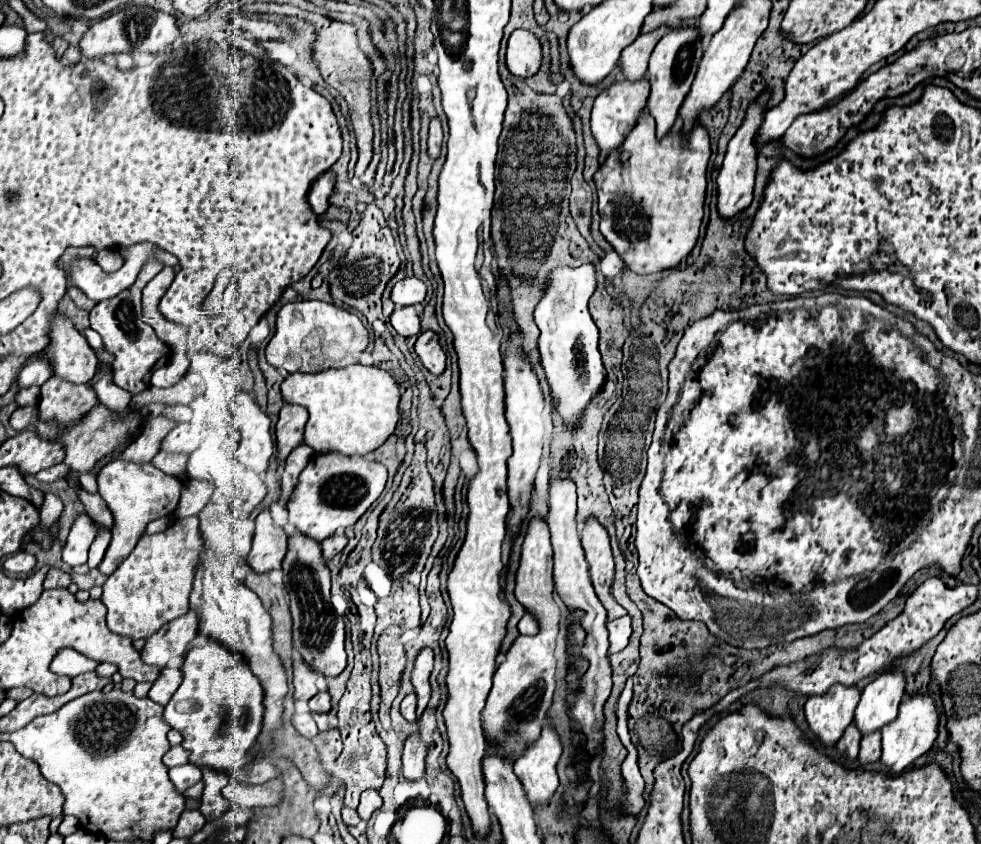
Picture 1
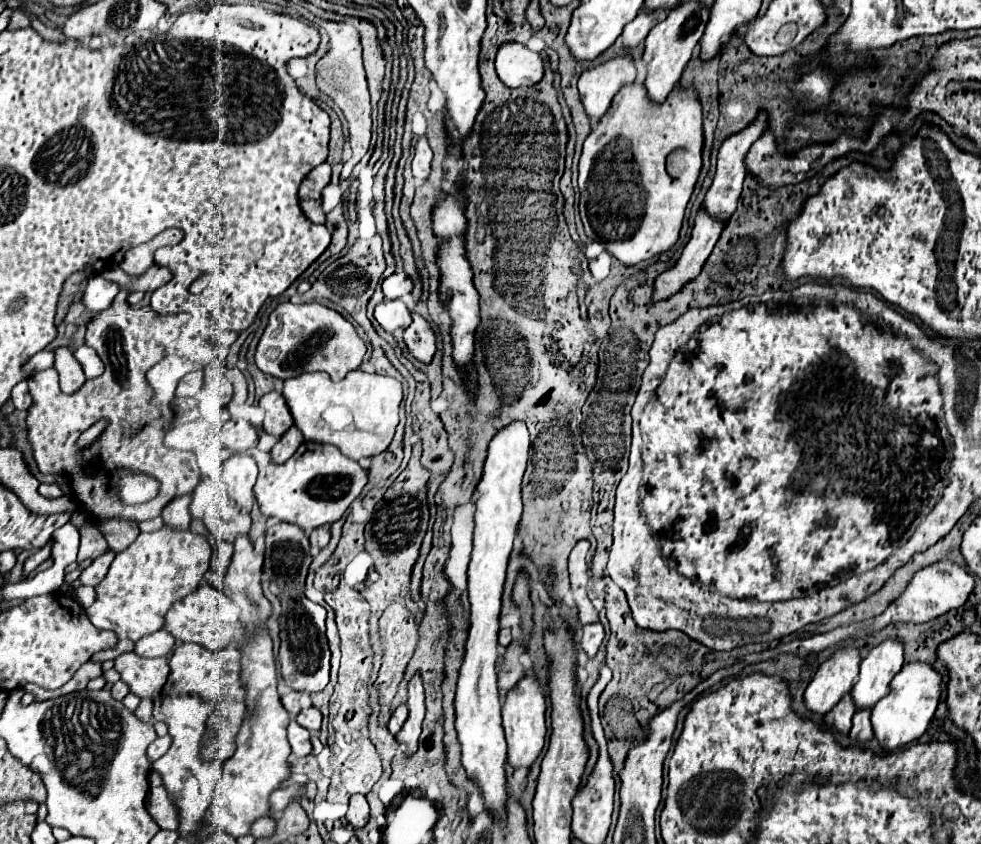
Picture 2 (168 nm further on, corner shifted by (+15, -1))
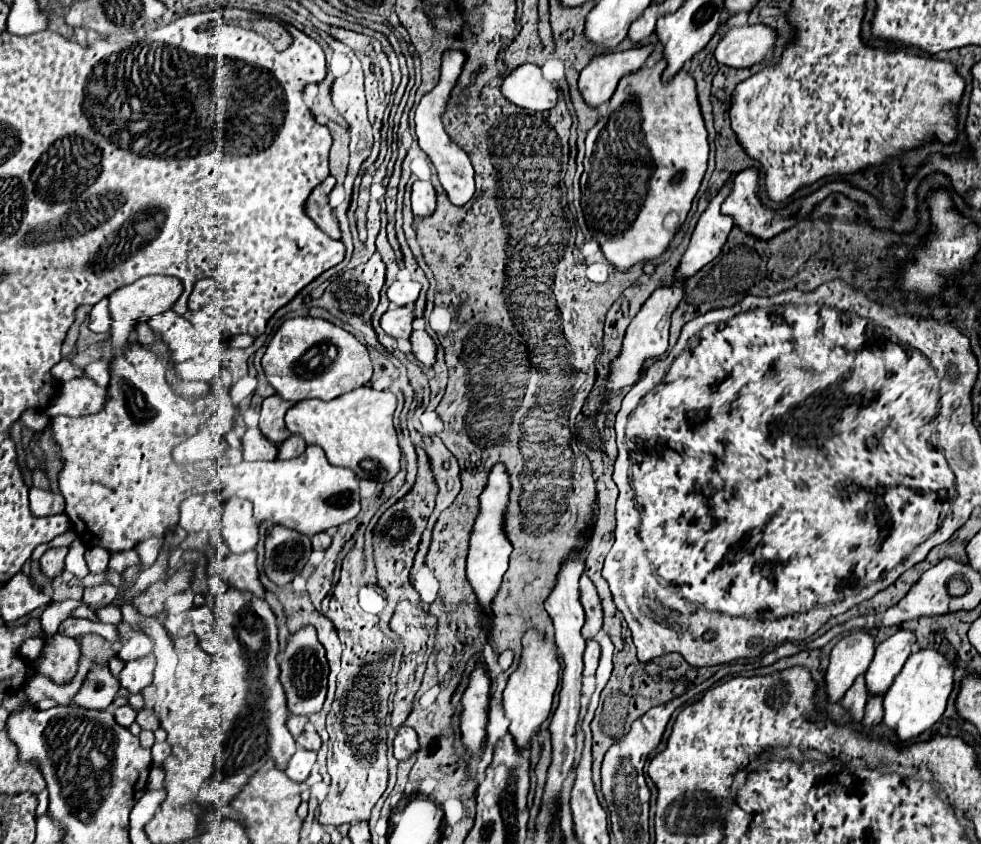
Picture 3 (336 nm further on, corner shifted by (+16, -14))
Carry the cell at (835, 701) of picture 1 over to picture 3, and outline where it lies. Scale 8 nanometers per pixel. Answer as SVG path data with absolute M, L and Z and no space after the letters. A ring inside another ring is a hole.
M862 630L850 632L832 648L830 666L826 670L826 692L830 702L842 700L844 692L854 684L856 676L868 670L874 648L874 638Z

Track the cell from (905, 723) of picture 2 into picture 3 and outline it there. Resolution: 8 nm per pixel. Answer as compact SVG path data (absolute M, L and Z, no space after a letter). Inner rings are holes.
M920 648L910 654L904 670L884 694L884 724L904 740L912 740L942 718L950 692L954 690L954 664L934 648Z

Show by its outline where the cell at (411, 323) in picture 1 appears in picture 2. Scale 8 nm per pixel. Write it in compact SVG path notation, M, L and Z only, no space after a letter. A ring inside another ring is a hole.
M399 299L387 301L375 307L375 319L387 333L399 333L411 325L411 311Z

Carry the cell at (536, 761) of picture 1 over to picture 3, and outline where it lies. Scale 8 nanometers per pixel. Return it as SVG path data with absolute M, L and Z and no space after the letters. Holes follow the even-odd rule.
M526 630L522 636L522 658L518 668L510 674L508 684L504 688L504 712L510 720L510 734L516 740L516 746L520 750L530 748L530 740L536 734L538 726L548 718L552 696L556 692L558 680L560 680L560 662L556 654L554 642L550 642L544 634L538 630Z

